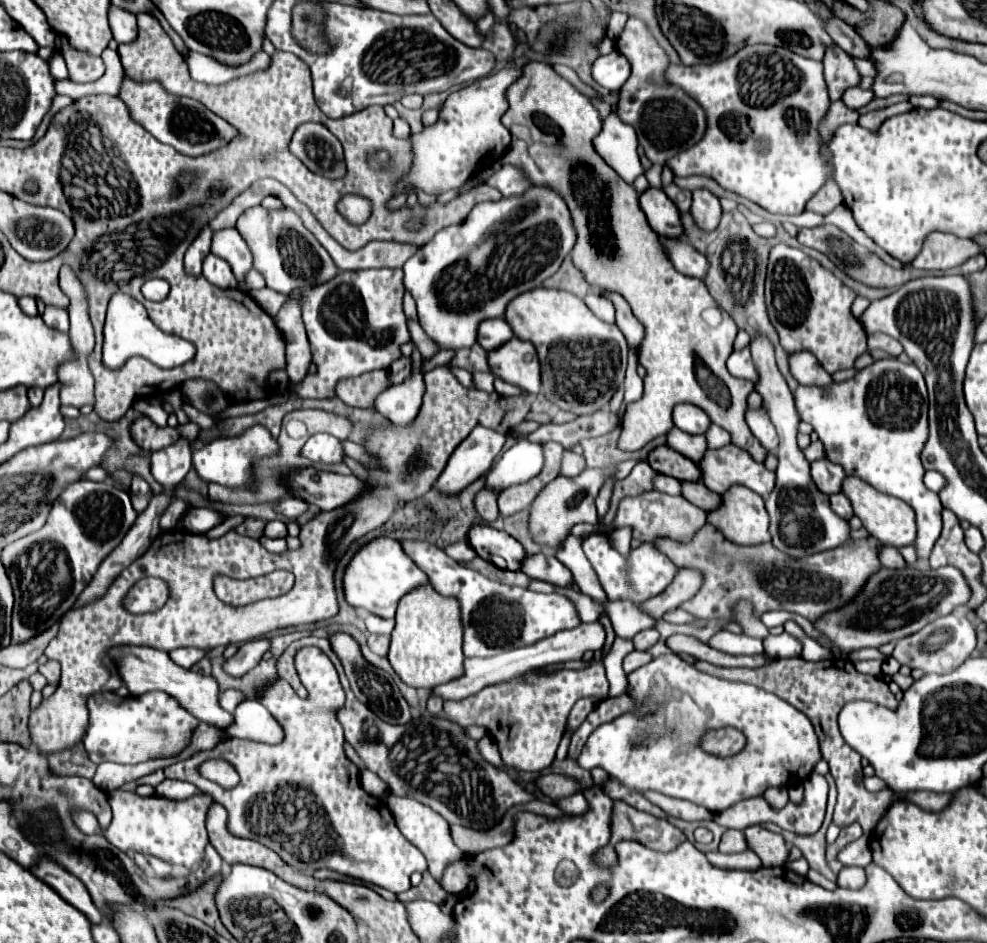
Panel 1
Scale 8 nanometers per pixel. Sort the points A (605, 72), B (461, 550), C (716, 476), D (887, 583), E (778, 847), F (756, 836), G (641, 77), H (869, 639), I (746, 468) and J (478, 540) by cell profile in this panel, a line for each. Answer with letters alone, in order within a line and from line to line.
A
B
C I
D H
E F
G
J

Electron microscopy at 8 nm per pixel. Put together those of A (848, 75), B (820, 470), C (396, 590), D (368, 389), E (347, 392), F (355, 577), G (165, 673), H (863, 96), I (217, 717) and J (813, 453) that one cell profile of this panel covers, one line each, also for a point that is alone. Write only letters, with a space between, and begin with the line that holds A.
A
B
C F
D E
G I
H
J

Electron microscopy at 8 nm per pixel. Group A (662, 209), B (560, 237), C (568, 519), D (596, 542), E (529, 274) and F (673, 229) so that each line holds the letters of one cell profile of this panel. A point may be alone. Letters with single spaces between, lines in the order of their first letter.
A F
B E
C
D

